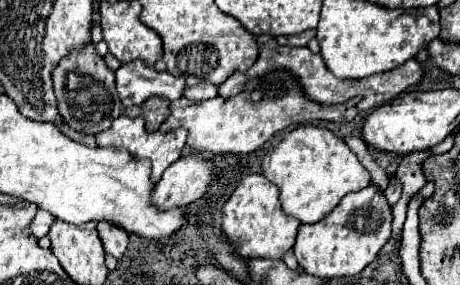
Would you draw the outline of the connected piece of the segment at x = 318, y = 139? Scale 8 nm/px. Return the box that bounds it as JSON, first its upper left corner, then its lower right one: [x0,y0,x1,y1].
[261,125,371,223]

